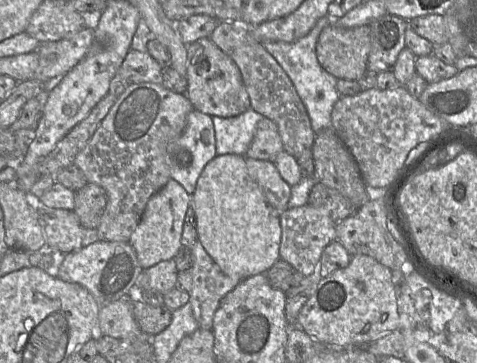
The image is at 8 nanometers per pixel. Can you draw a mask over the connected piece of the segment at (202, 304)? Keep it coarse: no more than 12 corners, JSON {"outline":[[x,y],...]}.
{"outline":[[197,240],[189,302],[212,330],[221,299],[242,280],[227,276]]}

